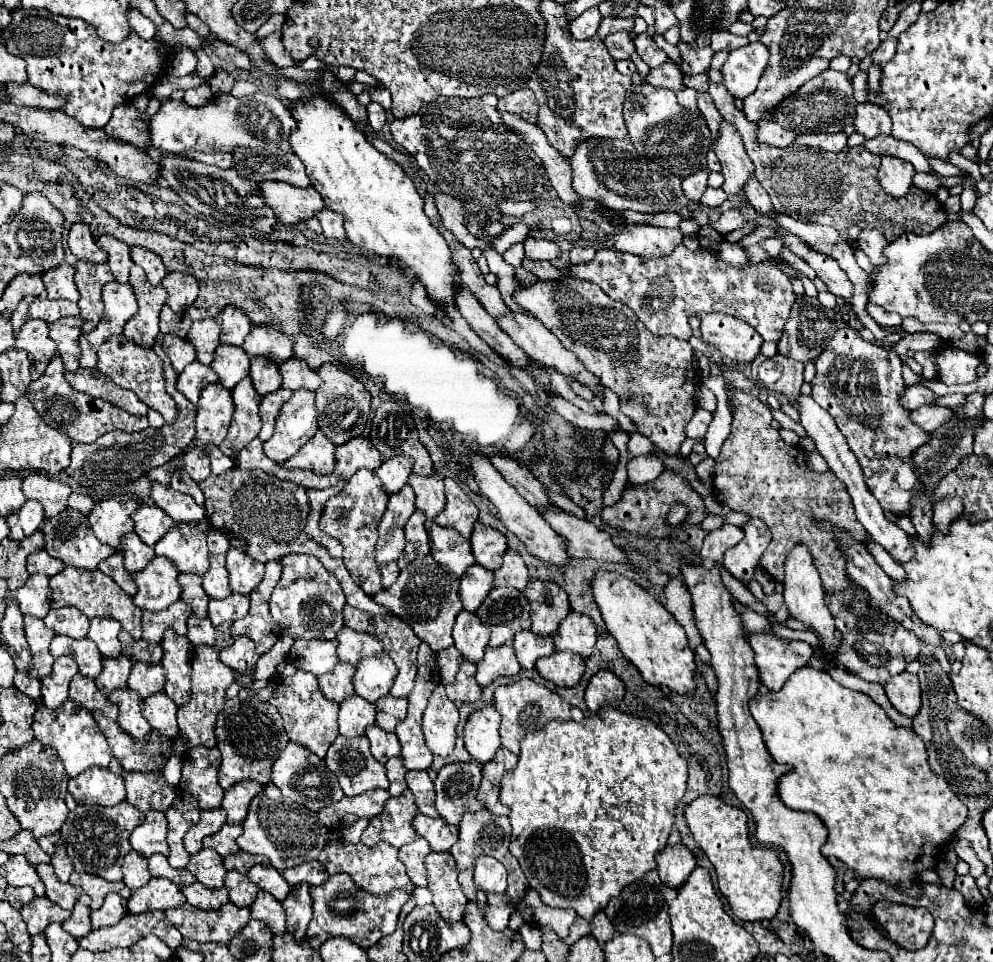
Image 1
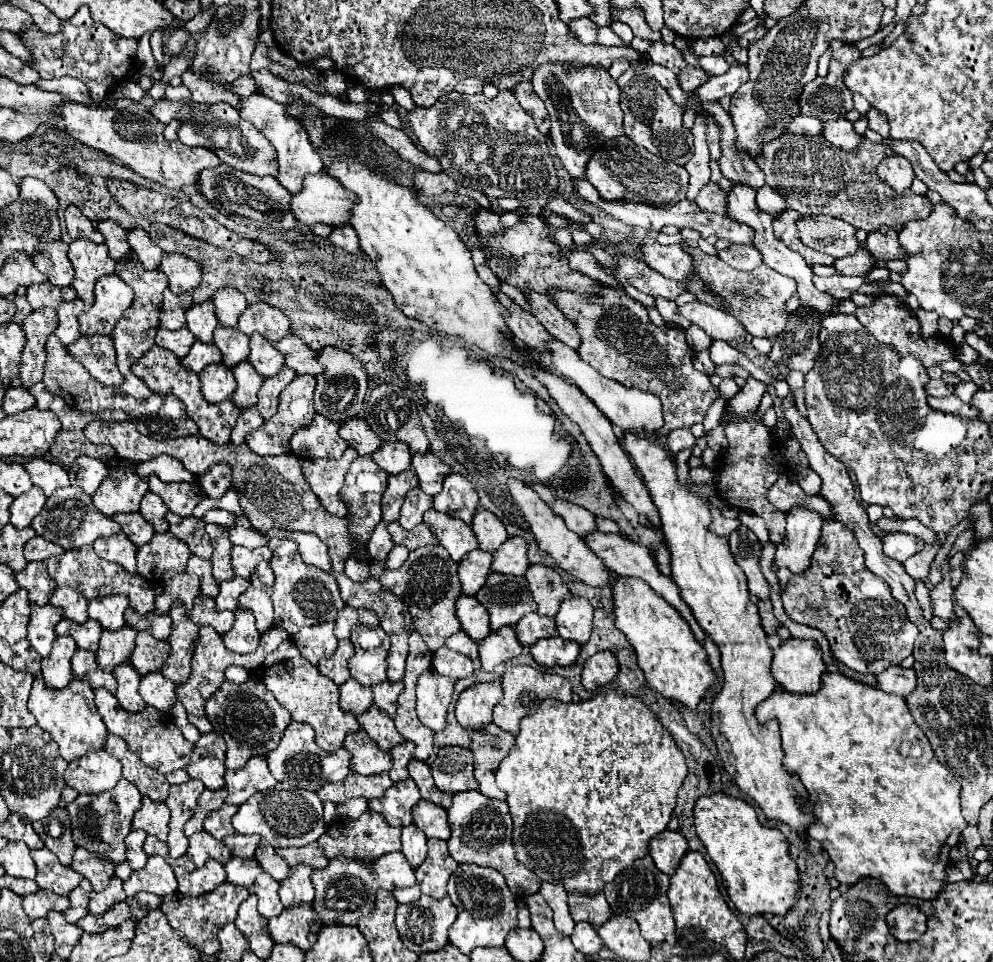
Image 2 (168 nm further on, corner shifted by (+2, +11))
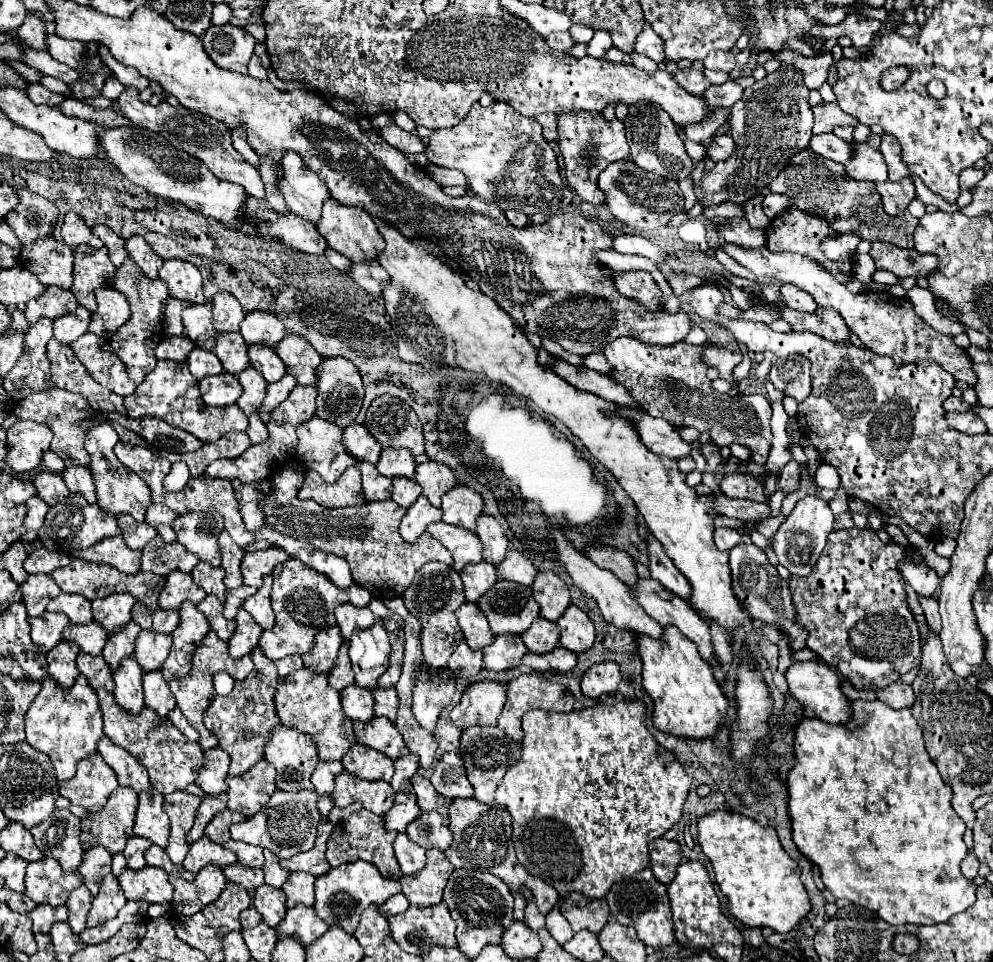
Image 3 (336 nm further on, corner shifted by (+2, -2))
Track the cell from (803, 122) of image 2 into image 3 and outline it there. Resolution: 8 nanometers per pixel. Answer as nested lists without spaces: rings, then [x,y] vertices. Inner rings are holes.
[[[834,133],[812,135],[808,147],[816,155],[822,155],[822,157],[826,157],[830,161],[836,161],[836,163],[846,163],[846,159],[850,159],[850,143],[842,141]]]

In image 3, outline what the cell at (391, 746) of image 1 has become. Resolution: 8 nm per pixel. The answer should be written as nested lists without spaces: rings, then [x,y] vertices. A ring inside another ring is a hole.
[[[374,717],[370,723],[354,723],[354,733],[358,743],[388,755],[392,761],[410,753],[402,735],[386,717]]]

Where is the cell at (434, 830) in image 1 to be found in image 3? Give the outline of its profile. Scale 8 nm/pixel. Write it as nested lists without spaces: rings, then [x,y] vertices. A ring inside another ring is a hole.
[[[436,811],[422,813],[414,823],[408,825],[406,835],[424,849],[446,851],[452,843],[452,833],[448,829],[448,819]]]

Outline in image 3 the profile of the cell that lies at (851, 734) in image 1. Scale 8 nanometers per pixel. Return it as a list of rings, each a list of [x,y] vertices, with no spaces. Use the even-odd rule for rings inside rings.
[[[862,699],[850,701],[850,709],[852,709],[852,719],[844,725],[830,725],[818,717],[802,717],[794,729],[794,767],[790,769],[788,779],[786,779],[788,797],[790,797],[788,811],[792,815],[792,839],[798,847],[798,851],[806,859],[810,859],[812,863],[816,863],[820,867],[822,881],[834,897],[848,899],[856,905],[862,905],[870,911],[876,911],[890,925],[946,923],[952,915],[966,911],[976,901],[976,885],[960,873],[960,861],[966,855],[966,845],[962,841],[966,825],[962,823],[962,819],[958,819],[958,815],[954,815],[954,809],[950,805],[952,791],[950,791],[950,787],[946,787],[936,765],[932,763],[932,759],[924,747],[922,731],[908,709],[896,711],[892,707],[886,707],[880,701],[862,701]]]

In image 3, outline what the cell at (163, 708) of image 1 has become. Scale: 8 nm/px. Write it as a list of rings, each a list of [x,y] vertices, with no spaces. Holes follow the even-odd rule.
[[[160,671],[144,675],[142,685],[144,685],[144,705],[156,711],[160,717],[166,717],[176,707],[176,699]]]

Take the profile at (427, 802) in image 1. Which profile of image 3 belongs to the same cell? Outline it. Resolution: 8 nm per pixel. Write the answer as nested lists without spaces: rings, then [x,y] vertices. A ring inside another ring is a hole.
[[[418,773],[410,779],[416,795],[418,795],[418,807],[422,811],[438,811],[442,817],[448,817],[448,807],[450,807],[450,799],[442,797],[436,793],[436,789],[432,787],[432,783],[424,777],[420,777]]]

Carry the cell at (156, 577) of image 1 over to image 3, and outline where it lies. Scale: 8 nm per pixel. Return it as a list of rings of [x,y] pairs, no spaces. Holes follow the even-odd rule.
[[[158,535],[158,537],[154,537],[142,549],[142,565],[140,565],[140,571],[166,577],[174,569],[184,571],[184,573],[190,573],[196,563],[198,563],[196,555],[192,555],[190,551],[186,551],[186,547],[182,547],[178,541],[166,543]]]

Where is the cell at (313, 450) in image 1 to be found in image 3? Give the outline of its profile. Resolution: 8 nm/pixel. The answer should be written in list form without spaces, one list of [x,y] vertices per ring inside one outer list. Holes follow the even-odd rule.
[[[312,417],[308,423],[298,427],[298,447],[296,461],[304,469],[320,473],[328,483],[334,483],[350,463],[356,463],[352,455],[346,453],[342,441],[342,429],[324,419]]]

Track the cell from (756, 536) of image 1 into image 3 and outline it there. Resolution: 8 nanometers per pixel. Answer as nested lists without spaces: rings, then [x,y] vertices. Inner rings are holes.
[[[740,543],[730,551],[730,567],[732,567],[734,593],[740,599],[744,599],[746,611],[750,611],[750,615],[754,615],[754,619],[758,619],[766,625],[774,625],[780,631],[786,631],[792,637],[792,641],[790,641],[792,651],[806,647],[806,631],[802,631],[802,627],[798,627],[794,623],[794,605],[790,599],[788,583],[778,575],[776,567],[772,567],[768,563],[766,553],[762,549],[758,549],[754,543]]]

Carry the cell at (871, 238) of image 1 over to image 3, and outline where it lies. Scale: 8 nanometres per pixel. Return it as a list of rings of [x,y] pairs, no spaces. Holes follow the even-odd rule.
[[[882,241],[872,243],[870,257],[874,259],[876,269],[892,271],[896,277],[926,277],[938,265],[934,255],[922,255],[916,249],[902,249]]]

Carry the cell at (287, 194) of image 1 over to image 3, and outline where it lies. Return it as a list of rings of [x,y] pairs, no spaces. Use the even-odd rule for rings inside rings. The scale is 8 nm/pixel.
[[[328,197],[324,201],[322,207],[322,217],[316,223],[316,231],[328,241],[328,247],[332,247],[334,251],[342,253],[344,257],[352,259],[352,261],[360,261],[360,259],[374,259],[376,253],[382,251],[384,247],[384,239],[380,237],[376,223],[372,221],[370,213],[362,211],[360,207],[350,207],[350,205],[342,205],[338,203],[334,197]]]

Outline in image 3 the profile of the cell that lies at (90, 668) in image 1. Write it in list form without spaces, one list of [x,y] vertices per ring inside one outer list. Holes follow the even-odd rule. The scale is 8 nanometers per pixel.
[[[88,623],[88,625],[68,625],[62,633],[64,641],[72,641],[80,647],[82,653],[88,655],[100,655],[102,647],[108,641],[108,633],[102,631],[102,627],[98,627],[98,623]]]

